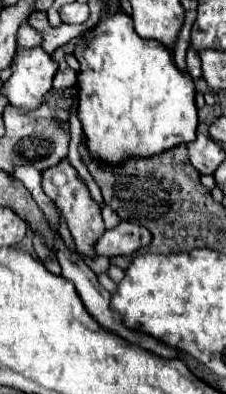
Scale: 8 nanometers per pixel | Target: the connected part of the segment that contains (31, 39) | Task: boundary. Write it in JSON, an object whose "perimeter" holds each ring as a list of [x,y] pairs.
{"perimeter":[[[27,23],[21,25],[19,35],[17,35],[17,45],[19,47],[33,47],[33,45],[41,45],[41,37],[37,35],[35,29],[31,29]]]}

